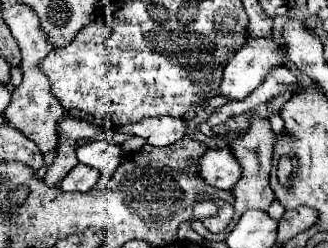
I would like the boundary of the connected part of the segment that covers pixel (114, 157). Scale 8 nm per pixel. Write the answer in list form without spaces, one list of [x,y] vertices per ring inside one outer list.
[[[107,139],[89,141],[89,143],[85,143],[85,145],[81,145],[77,149],[79,163],[97,167],[99,173],[101,173],[95,189],[105,189],[107,187],[109,177],[113,175],[115,167],[123,161],[123,157],[125,157],[123,147],[117,145],[117,143],[113,143],[113,141],[107,141]]]

